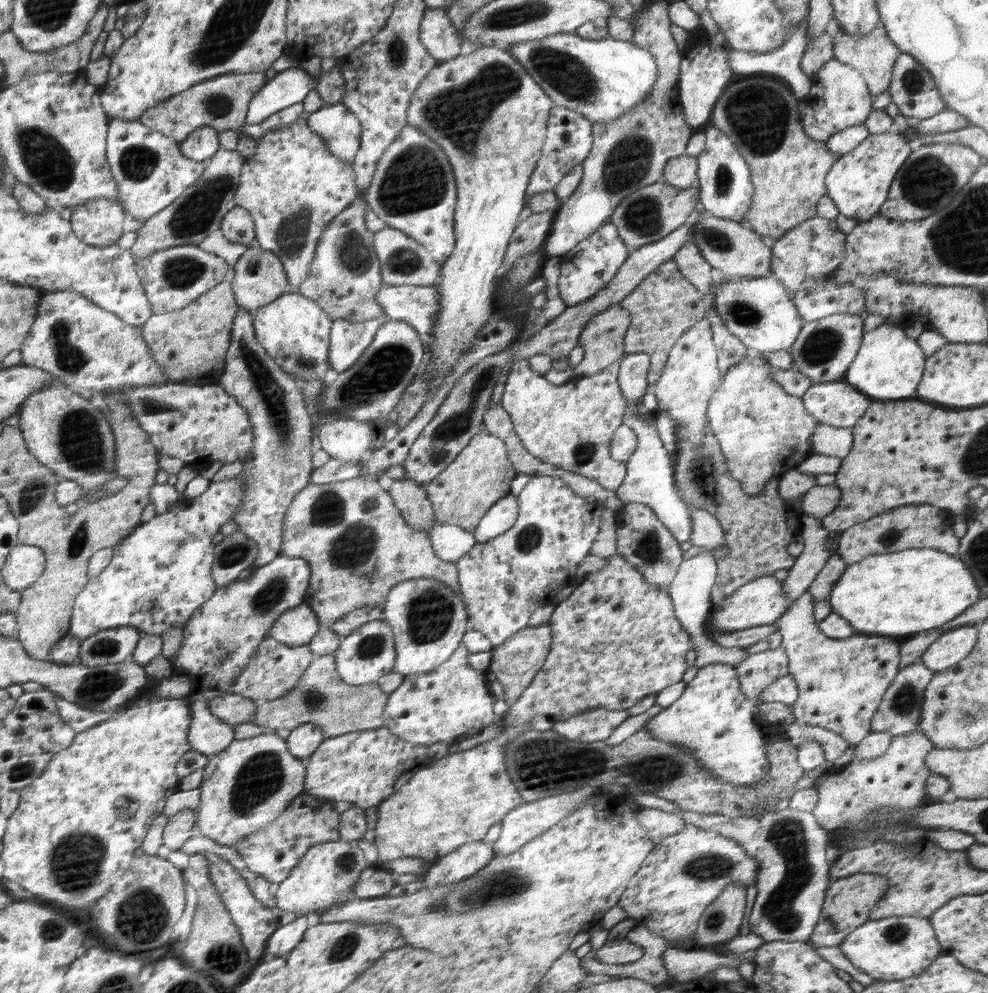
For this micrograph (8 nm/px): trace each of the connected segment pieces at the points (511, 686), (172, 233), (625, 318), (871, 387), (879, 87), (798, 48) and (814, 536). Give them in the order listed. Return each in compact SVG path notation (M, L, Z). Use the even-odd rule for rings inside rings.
M526 626L519 633L512 634L508 641L493 647L491 650L491 663L488 672L491 672L504 688L503 700L506 701L506 714L503 719L507 719L510 708L514 707L520 699L520 694L526 690L533 676L542 668L548 652L551 648L550 626Z
M220 149L210 160L210 167L200 182L180 195L172 206L162 210L156 217L148 220L139 231L139 238L133 246L138 262L150 255L173 246L200 245L212 233L222 229L224 220L237 206L238 189L246 168L247 158L238 149Z
M619 303L608 306L604 312L594 314L586 328L582 330L580 338L576 345L584 347L584 356L582 361L574 368L574 377L590 377L607 369L610 365L620 360L620 357L626 353L627 330L631 326L631 315L624 310Z
M885 321L876 329L866 332L858 356L852 361L844 380L867 397L878 400L898 401L917 397L928 356L916 340L906 336L904 329Z
M882 24L876 25L876 28L867 35L848 35L842 27L831 26L832 42L834 47L834 60L850 65L863 75L867 80L868 86L874 95L888 91L891 87L891 78L893 74L892 66L895 66L896 58L900 57L900 49L892 38L888 38L886 27Z
M807 18L802 22L800 27L796 28L796 31L793 31L792 34L790 34L788 41L783 45L780 45L780 47L774 51L754 53L752 51L737 50L730 52L728 63L732 66L733 72L735 72L736 75L769 73L772 76L776 76L781 81L785 81L786 85L794 90L796 98L802 101L812 89L811 78L806 77L802 73L802 70L800 70L800 61L806 47L806 22Z
M804 515L798 527L801 529L801 537L804 539L804 551L797 558L795 566L788 571L788 577L783 580L784 596L788 600L795 601L814 584L820 571L827 565L836 550L830 550L828 543L828 530L819 526L820 519L810 515Z

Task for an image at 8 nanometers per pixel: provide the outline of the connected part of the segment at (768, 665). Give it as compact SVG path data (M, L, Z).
M780 645L776 649L751 654L735 668L744 694L758 706L761 703L760 694L778 678L788 676L789 660Z

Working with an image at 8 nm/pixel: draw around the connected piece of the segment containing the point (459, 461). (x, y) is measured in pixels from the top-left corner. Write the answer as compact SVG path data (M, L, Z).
M481 428L481 431L468 442L456 459L428 485L424 486L428 501L432 503L434 519L440 523L461 526L464 530L473 533L479 522L486 516L487 510L511 494L510 487L518 473L519 471L513 467L509 459L505 440L500 439L499 436L493 436Z

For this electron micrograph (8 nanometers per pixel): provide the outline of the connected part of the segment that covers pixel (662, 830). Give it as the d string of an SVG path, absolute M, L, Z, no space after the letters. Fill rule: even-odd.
M645 808L638 810L636 818L646 828L650 838L660 842L663 838L671 837L684 829L684 819L678 813L665 812L656 808Z

